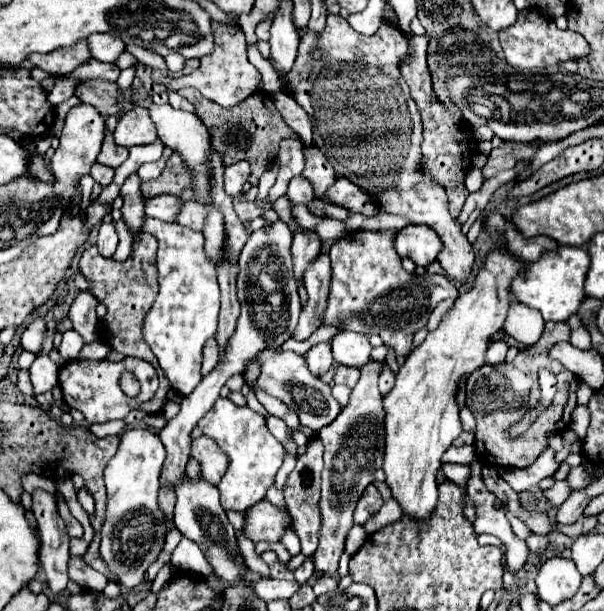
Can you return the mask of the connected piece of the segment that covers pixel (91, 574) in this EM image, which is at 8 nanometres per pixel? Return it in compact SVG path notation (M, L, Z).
M71 557L69 561L69 577L79 583L81 587L85 589L91 589L91 591L103 591L105 585L109 583L107 577L95 569L91 569L81 557Z

